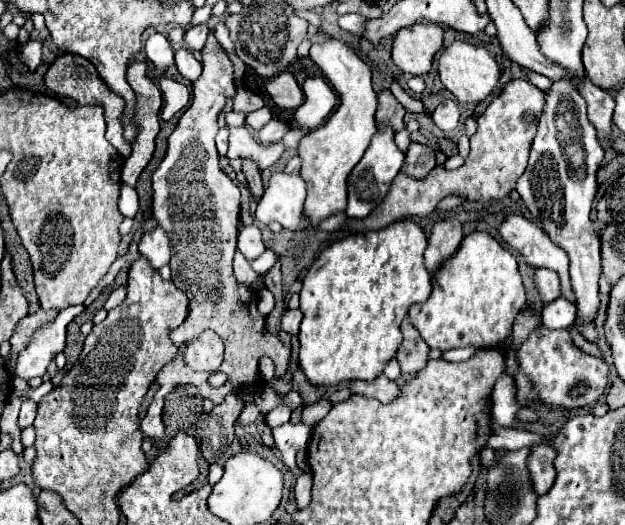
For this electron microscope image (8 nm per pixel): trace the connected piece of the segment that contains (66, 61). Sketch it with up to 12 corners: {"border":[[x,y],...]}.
{"border":[[60,55],[44,77],[46,93],[78,105],[100,103],[106,139],[122,157],[124,101],[80,55]]}

